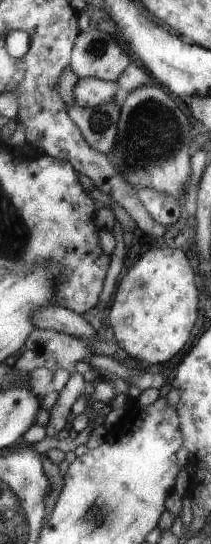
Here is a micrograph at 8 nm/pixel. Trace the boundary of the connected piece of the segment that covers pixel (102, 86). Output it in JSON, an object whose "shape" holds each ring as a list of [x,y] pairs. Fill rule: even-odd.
{"shape":[[[88,77],[79,79],[73,90],[75,102],[81,107],[95,107],[114,101],[121,96],[121,90],[116,78],[99,79]]]}

